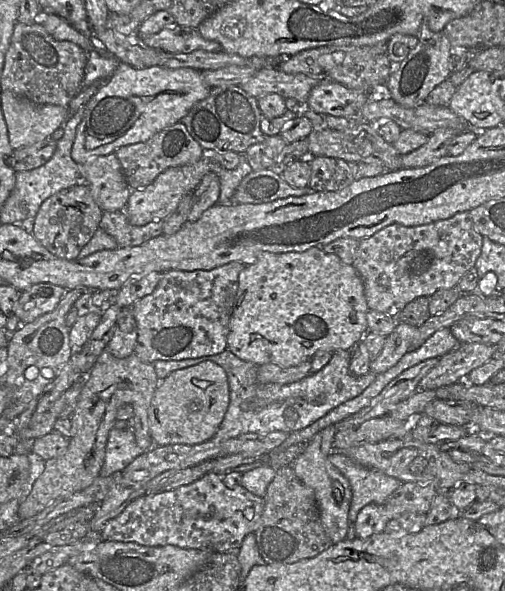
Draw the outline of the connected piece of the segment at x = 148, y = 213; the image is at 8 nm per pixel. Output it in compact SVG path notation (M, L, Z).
M207 154L194 164L166 169L151 184L132 190L124 210L128 221L134 226L142 226L153 221L164 221L176 210L182 198L188 193L193 193L203 177L211 171L217 171L217 166Z

